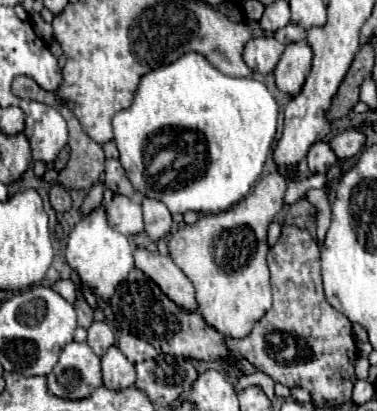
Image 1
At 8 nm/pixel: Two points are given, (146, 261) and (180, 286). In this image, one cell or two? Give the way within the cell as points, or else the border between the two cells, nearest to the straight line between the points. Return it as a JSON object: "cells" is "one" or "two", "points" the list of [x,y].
{"cells":"one","points":[[162,273]]}

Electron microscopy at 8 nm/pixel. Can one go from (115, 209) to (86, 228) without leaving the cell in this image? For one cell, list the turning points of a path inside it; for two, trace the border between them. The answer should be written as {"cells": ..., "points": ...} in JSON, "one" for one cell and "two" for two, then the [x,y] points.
{"cells":"two","points":[[103,207],[105,207],[106,216],[109,219],[109,225],[114,230],[120,232],[120,234],[125,234],[132,238]]}

